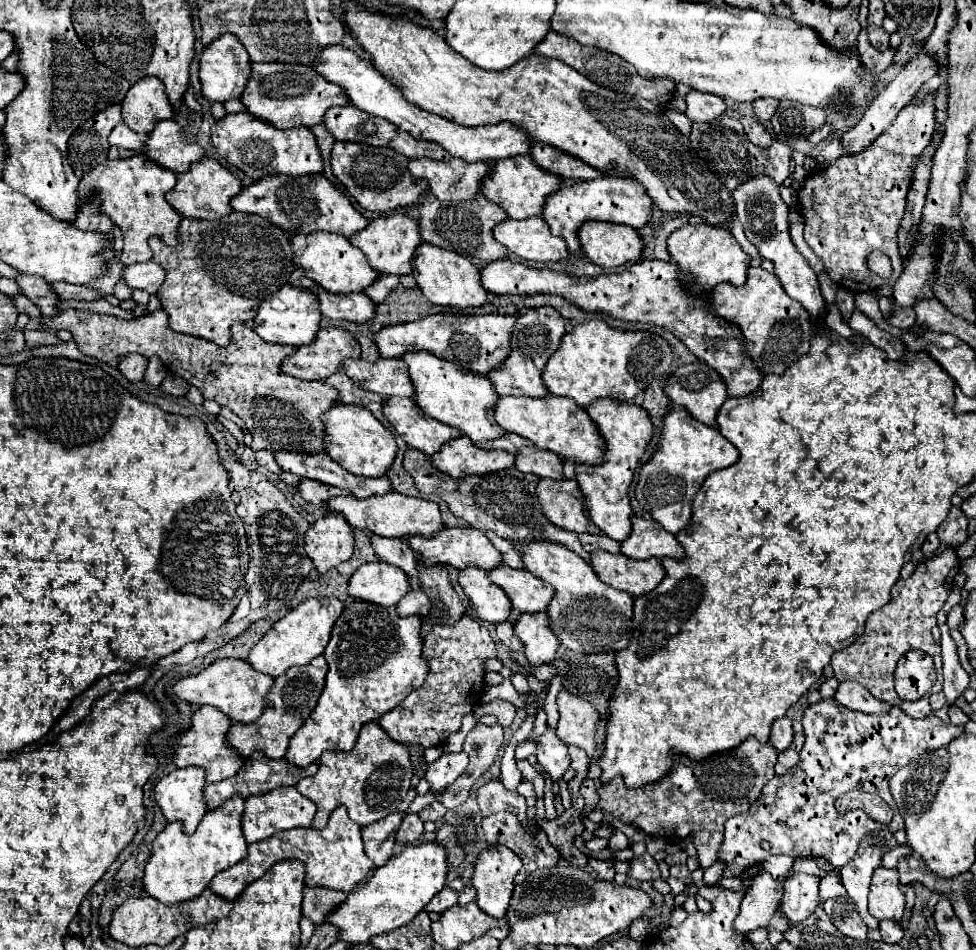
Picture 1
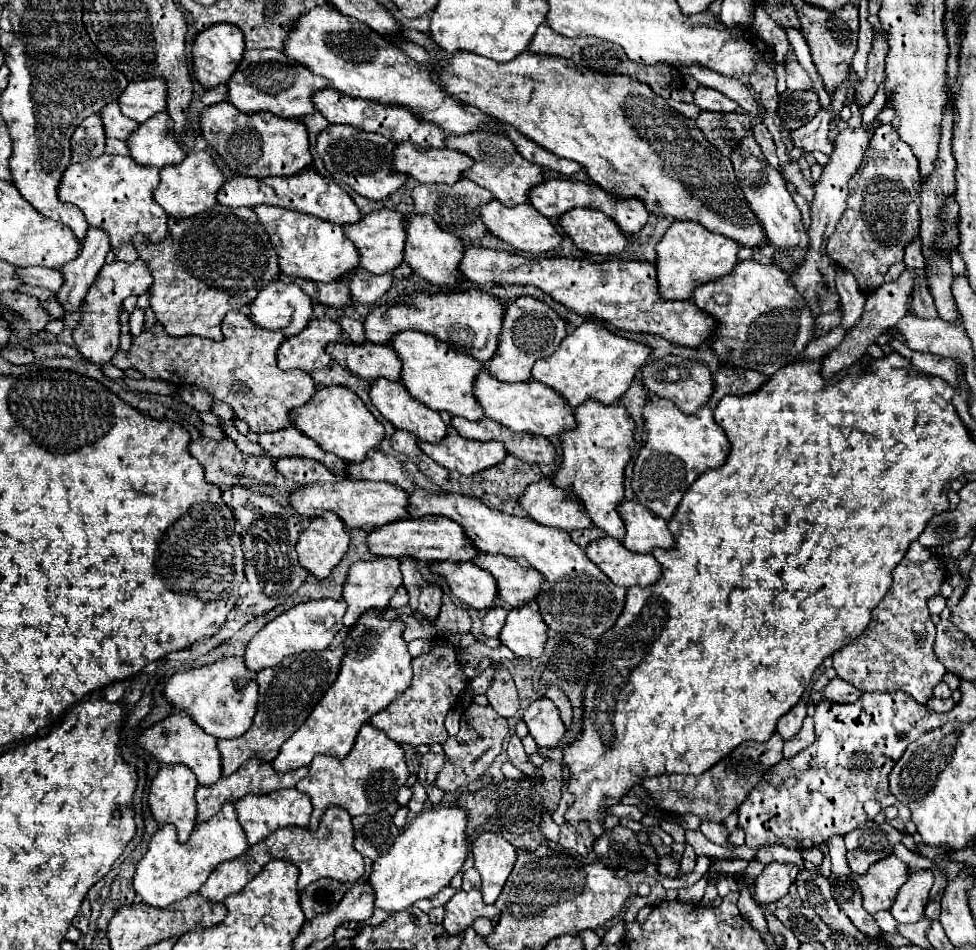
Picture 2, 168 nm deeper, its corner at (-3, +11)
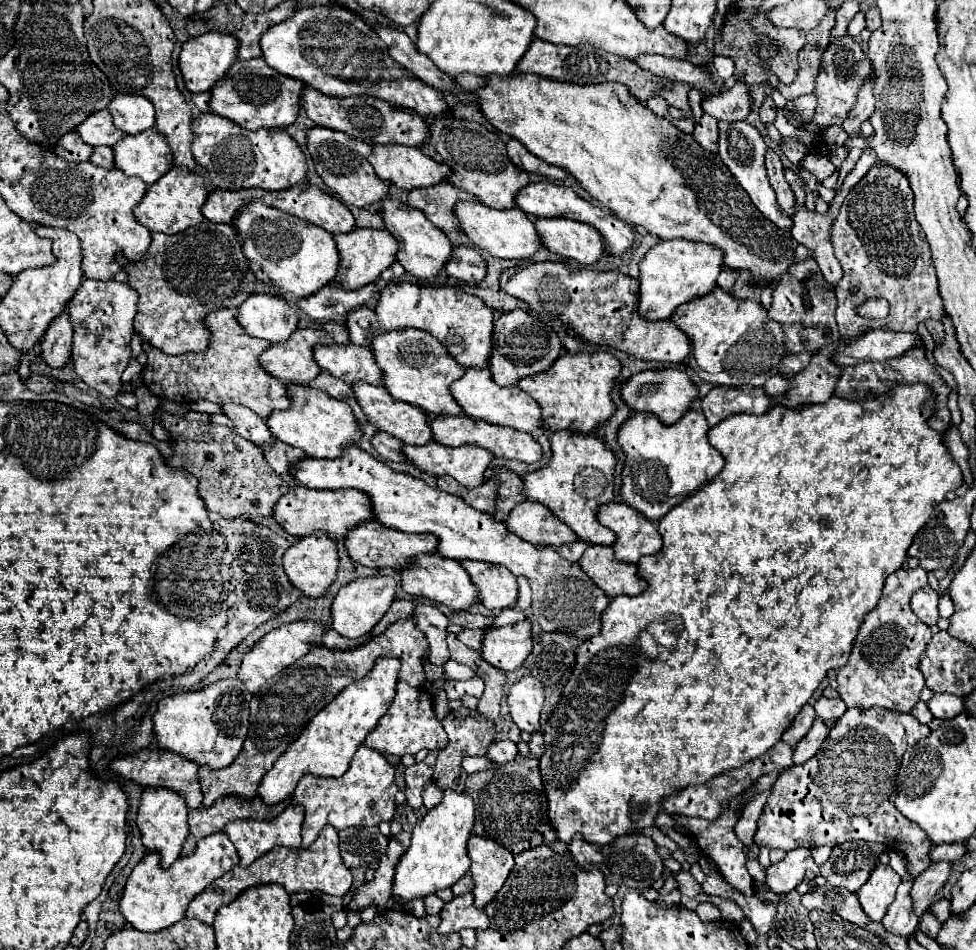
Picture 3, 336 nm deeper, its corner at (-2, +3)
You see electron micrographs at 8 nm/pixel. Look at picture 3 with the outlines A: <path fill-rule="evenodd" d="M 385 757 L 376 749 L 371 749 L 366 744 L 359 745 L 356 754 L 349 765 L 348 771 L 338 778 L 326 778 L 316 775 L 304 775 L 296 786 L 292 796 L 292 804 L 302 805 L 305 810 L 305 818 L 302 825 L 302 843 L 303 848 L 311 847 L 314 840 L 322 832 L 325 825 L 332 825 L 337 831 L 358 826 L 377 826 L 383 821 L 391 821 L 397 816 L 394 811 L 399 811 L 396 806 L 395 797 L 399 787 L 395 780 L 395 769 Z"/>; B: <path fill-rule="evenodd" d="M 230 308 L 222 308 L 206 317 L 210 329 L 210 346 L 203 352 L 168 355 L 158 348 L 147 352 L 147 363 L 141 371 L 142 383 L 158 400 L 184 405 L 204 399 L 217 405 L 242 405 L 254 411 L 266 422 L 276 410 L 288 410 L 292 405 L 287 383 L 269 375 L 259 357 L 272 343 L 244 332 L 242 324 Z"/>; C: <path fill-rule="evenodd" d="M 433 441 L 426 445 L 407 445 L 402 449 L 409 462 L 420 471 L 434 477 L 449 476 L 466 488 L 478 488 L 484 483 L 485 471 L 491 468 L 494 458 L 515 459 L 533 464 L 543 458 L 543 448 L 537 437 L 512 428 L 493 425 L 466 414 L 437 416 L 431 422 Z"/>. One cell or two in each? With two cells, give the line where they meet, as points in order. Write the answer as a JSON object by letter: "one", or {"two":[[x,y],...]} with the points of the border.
{"A":"one","B":"one","C":{"two":[[433,441],[436,440],[449,446],[476,444],[486,448],[495,457]]}}

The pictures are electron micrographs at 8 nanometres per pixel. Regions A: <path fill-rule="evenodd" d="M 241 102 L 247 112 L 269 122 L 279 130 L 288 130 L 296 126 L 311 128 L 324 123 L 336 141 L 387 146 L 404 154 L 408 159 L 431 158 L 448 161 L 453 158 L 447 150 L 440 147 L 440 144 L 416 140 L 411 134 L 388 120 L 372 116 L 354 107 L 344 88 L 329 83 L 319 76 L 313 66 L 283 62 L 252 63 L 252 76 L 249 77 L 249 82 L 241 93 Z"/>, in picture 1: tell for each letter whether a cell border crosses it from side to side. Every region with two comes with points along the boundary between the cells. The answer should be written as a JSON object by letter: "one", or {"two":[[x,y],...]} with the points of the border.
{"A":{"two":[[350,104],[333,105],[323,115],[323,122]]}}

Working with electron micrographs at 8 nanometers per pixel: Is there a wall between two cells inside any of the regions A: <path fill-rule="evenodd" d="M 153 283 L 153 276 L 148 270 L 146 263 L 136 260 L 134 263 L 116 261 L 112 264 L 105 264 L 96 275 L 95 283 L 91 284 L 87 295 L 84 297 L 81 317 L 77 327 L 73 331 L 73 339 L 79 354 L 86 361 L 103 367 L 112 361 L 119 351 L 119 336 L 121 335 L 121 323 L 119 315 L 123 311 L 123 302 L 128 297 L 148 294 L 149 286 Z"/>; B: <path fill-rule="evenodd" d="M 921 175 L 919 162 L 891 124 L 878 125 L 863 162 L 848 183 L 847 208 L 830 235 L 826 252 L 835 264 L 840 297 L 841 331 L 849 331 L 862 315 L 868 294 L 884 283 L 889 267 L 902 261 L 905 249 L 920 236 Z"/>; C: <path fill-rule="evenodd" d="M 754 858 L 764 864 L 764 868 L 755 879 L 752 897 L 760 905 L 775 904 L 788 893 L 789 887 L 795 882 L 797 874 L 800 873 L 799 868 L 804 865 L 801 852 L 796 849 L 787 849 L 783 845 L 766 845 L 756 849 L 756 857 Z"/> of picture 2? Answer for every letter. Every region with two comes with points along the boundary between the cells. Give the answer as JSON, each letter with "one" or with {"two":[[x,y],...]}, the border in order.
{"A":"one","B":{"two":[[838,268],[845,268],[853,275],[858,290],[865,296]]},"C":{"two":[[764,864],[772,861],[790,862],[798,868]]}}

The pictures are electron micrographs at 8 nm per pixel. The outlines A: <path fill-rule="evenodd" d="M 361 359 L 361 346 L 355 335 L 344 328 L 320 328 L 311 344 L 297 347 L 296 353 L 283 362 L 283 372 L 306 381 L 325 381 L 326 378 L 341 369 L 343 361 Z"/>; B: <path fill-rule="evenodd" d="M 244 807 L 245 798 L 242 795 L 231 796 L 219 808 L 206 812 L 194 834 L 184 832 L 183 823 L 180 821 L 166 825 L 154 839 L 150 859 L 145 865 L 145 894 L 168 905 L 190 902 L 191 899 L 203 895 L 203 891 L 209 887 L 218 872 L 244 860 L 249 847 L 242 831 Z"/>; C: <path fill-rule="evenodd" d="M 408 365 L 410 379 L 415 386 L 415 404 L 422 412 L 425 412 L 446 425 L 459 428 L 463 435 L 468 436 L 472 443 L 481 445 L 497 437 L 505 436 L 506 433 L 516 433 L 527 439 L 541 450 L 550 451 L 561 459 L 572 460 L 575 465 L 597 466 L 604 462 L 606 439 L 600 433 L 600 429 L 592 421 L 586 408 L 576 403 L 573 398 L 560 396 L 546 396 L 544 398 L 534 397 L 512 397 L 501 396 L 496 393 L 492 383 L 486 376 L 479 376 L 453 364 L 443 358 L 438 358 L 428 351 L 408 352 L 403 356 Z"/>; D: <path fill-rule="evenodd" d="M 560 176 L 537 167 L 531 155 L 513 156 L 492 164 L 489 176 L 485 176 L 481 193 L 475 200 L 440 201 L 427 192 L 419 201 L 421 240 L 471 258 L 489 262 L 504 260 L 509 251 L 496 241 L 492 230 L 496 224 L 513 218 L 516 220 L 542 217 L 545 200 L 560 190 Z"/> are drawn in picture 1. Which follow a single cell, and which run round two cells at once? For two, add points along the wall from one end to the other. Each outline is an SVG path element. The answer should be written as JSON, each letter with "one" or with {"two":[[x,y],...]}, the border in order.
{"A":"one","B":"one","C":{"two":[[501,397],[495,403],[493,418],[506,432]]},"D":{"two":[[482,195],[497,203],[508,216]]}}

